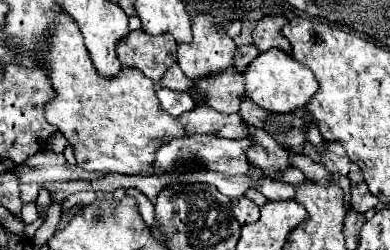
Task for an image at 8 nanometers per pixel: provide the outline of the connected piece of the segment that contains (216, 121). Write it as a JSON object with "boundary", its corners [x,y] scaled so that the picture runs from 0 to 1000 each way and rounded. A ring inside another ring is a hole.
{"boundary":[[[505,420],[505,436],[469,452],[459,484],[479,508],[485,540],[526,532],[526,540],[562,540],[587,556],[633,556],[638,516],[623,492],[613,452],[562,452],[531,420]]]}

